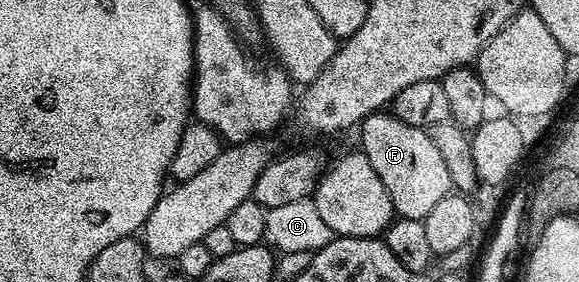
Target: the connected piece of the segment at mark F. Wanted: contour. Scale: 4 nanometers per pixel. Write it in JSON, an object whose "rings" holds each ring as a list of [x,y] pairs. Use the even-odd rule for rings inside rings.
{"rings":[[[382,110],[372,112],[362,120],[360,132],[360,151],[364,152],[367,162],[371,162],[375,174],[379,174],[379,182],[387,186],[387,194],[398,217],[424,221],[425,216],[431,214],[431,209],[442,198],[450,195],[447,166],[426,129],[407,126],[407,122],[403,122],[398,116]]]}

